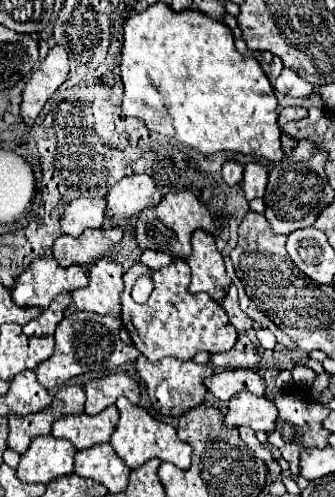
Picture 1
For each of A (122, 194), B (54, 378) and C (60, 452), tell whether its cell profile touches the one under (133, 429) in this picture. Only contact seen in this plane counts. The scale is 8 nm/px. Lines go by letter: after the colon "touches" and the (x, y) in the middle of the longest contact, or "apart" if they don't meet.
A: apart
B: apart
C: apart

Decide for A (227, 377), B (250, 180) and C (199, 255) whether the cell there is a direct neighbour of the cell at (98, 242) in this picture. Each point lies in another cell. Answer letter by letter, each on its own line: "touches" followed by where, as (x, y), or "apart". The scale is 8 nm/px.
A: apart
B: apart
C: apart

